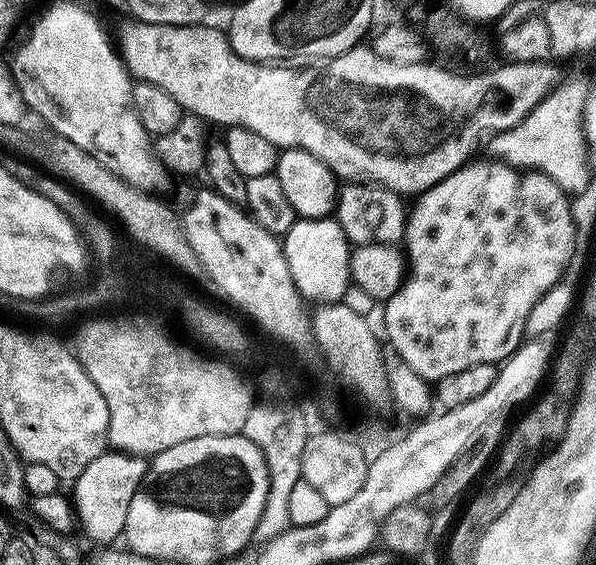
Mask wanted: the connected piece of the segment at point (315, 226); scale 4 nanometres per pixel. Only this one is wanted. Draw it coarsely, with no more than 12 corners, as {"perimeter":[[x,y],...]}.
{"perimeter":[[333,216],[295,220],[288,271],[307,302],[351,288],[352,246]]}

